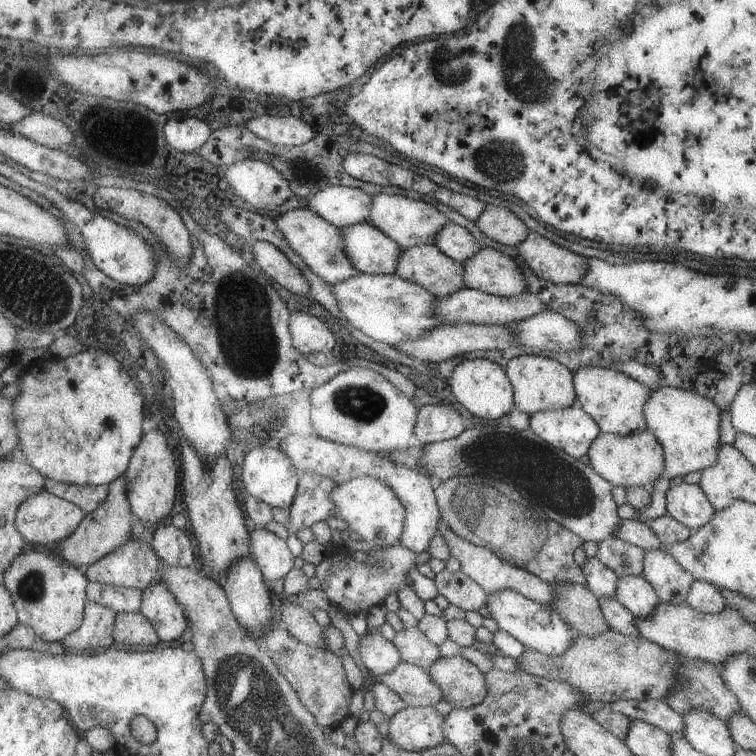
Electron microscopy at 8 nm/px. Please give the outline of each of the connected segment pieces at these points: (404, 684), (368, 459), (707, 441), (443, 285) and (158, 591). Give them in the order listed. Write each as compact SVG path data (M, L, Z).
M401 662L390 674L372 676L371 682L387 684L403 697L409 707L435 706L443 700L443 690L431 678L430 672L410 662Z
M290 433L285 440L279 441L279 448L286 452L295 466L302 473L315 472L324 477L331 477L337 484L360 476L373 476L389 484L399 495L406 508L405 530L399 540L400 544L420 553L430 548L431 540L439 533L439 522L443 521L441 509L437 502L435 488L431 484L431 478L421 471L411 470L403 464L397 464L391 460L390 453L369 452L353 445L342 445L325 440L317 435L299 435Z
M661 387L649 394L647 402L643 404L643 416L645 417L646 428L651 431L655 440L663 449L663 472L653 482L650 488L651 500L645 508L637 510L637 522L649 522L654 518L666 514L666 489L669 480L677 476L683 477L688 472L697 472L703 468L709 468L715 464L719 442L719 415L722 410L717 408L711 400L687 392L680 388Z
M436 244L401 250L397 274L424 286L437 297L453 296L465 290L465 266L447 256Z
M160 581L143 591L141 612L153 622L163 641L179 640L189 626L186 608L167 588L167 584Z

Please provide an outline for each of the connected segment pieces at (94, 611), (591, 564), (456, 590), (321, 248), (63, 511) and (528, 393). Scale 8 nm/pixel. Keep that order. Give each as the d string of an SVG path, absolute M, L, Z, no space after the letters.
M88 601L86 615L79 630L63 640L67 648L89 650L89 648L111 648L115 644L114 630L117 613L108 606Z
M595 557L580 558L579 569L584 577L586 587L596 598L611 598L615 596L615 582L618 576Z
M443 569L435 576L437 588L449 603L466 610L481 610L487 605L487 594L465 571Z
M299 208L299 210L288 210L285 214L275 219L279 230L283 232L293 250L301 256L308 268L314 273L325 279L328 283L335 286L344 280L350 280L361 274L355 266L347 252L345 252L345 238L343 230L317 212L309 208Z
M46 488L33 496L29 496L21 504L16 515L19 532L23 533L29 546L61 543L69 538L85 519L86 512L78 504L63 500L55 494L51 494Z
M521 355L512 358L504 366L514 391L514 403L528 415L545 410L557 410L576 404L572 372L559 361L541 355Z

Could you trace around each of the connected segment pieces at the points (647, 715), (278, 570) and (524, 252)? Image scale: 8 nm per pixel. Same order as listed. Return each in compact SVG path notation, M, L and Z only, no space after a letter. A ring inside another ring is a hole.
M663 699L617 700L607 704L611 710L639 719L664 733L683 732L683 717L677 714Z
M256 528L251 533L252 557L265 580L281 580L295 568L295 554L289 544L269 530Z
M529 232L515 249L519 254L517 260L522 265L529 266L535 276L553 284L579 285L587 270L587 258L559 248L535 232Z

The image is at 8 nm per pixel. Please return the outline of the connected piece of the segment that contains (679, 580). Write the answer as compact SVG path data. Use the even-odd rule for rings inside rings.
M661 548L644 552L642 575L661 601L674 605L686 600L689 587L694 581L691 574Z

